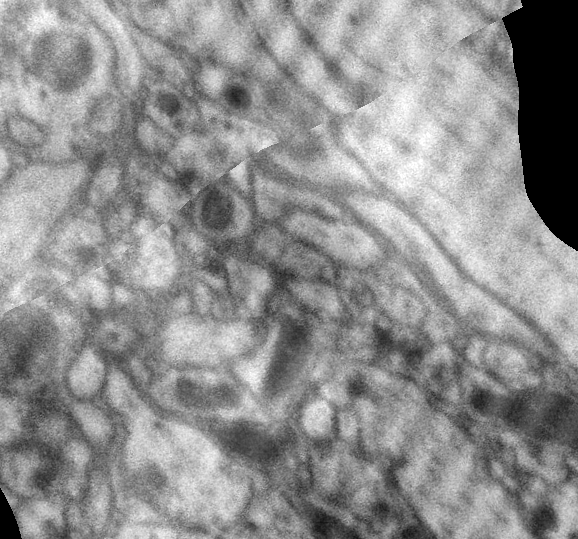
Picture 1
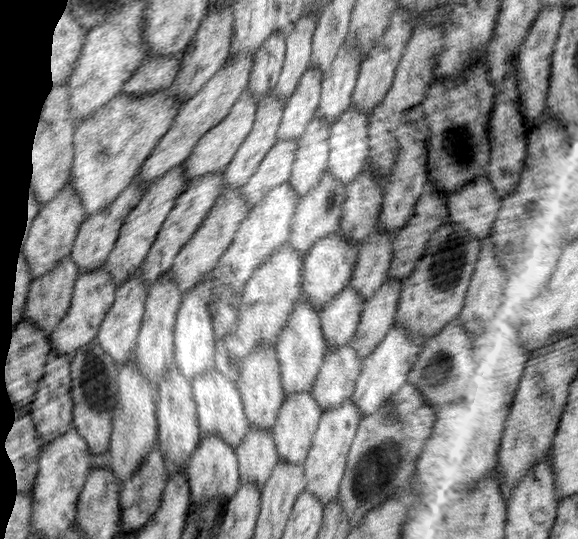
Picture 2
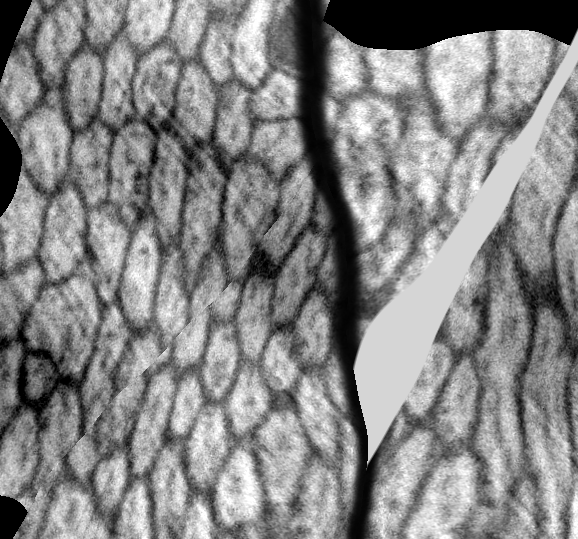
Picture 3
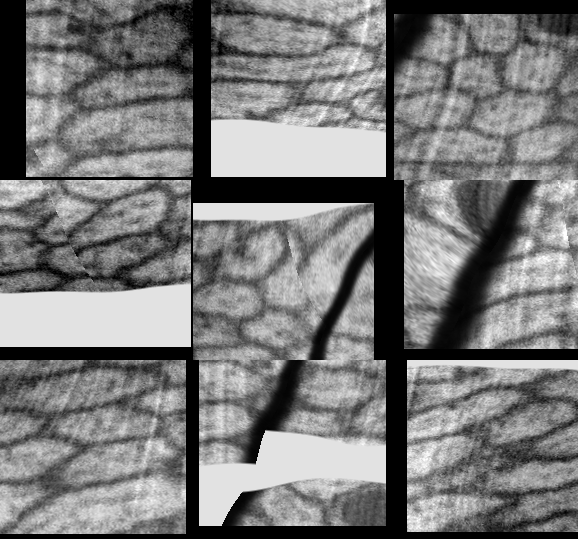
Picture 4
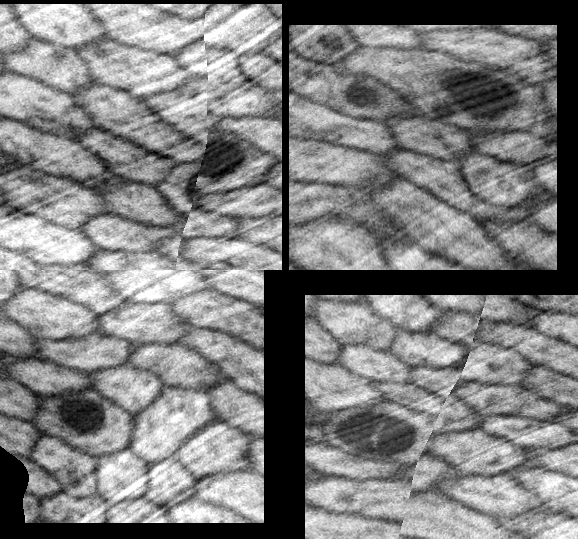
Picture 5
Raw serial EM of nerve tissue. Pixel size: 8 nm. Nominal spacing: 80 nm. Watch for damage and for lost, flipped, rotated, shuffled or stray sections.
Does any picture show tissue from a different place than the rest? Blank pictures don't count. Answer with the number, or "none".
1

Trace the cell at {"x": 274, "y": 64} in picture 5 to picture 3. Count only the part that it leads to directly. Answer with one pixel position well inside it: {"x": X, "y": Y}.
{"x": 39, "y": 379}

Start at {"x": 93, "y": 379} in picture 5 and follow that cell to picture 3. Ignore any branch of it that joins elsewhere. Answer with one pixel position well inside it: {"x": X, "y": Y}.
{"x": 250, "y": 63}

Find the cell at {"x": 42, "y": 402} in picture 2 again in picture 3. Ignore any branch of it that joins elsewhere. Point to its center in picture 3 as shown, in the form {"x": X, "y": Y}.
{"x": 116, "y": 107}

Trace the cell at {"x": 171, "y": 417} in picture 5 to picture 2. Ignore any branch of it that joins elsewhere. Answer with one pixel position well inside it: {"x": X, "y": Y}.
{"x": 215, "y": 472}

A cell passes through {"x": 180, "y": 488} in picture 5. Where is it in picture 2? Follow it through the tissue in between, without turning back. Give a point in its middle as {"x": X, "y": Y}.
{"x": 257, "y": 457}

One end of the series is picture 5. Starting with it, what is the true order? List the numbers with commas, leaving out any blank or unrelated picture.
5, 4, 3, 2

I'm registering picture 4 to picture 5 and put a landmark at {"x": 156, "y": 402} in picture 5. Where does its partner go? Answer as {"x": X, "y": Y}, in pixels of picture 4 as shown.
{"x": 281, "y": 498}

